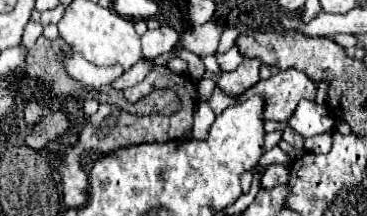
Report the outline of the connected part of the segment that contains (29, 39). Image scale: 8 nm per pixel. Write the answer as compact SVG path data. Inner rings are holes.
M29 20L25 24L25 30L23 30L23 44L25 44L25 48L29 50L41 34L43 34L43 26L39 22L35 22L35 20Z

